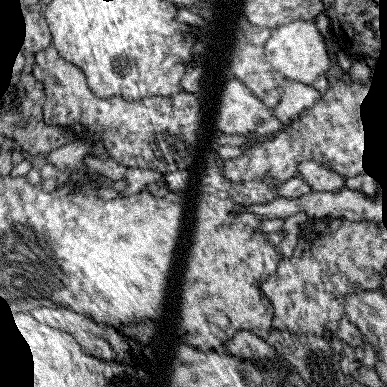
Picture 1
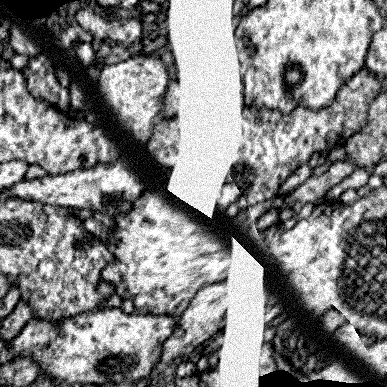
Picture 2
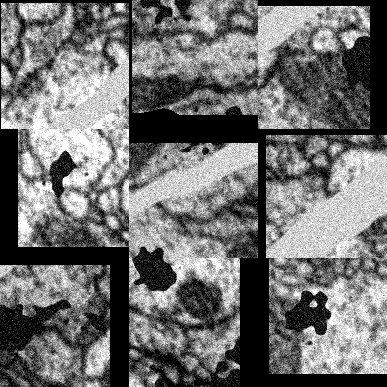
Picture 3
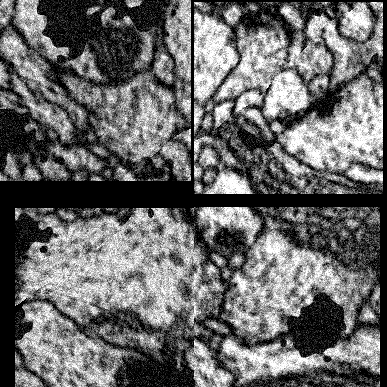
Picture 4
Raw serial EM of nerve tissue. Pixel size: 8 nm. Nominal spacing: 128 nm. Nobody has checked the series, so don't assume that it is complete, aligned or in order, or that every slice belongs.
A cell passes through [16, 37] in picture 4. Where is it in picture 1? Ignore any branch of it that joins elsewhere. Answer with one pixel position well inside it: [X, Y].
[37, 35]

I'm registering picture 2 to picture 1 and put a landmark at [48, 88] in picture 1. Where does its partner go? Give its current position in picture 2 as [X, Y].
[369, 95]

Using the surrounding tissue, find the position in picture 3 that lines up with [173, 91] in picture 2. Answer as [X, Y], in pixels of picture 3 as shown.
[28, 144]

